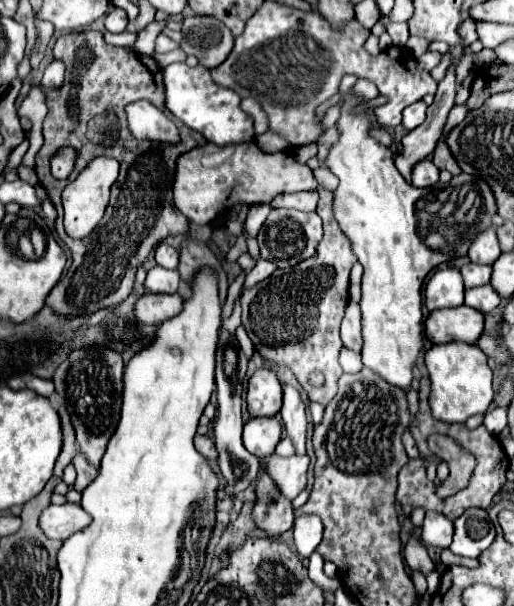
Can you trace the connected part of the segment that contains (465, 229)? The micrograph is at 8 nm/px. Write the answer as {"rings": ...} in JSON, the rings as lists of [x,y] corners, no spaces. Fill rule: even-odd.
{"rings":[[[347,95],[345,99],[347,99],[347,101],[345,101],[345,105],[341,107],[341,119],[339,119],[341,137],[339,137],[339,141],[331,147],[329,157],[323,161],[323,165],[329,167],[329,169],[339,177],[339,181],[341,181],[339,187],[337,187],[337,191],[335,191],[335,203],[333,203],[333,207],[335,207],[335,217],[337,217],[337,221],[339,221],[341,229],[345,231],[345,235],[351,239],[353,251],[355,251],[359,263],[365,267],[363,285],[361,285],[361,289],[363,289],[363,299],[361,299],[361,313],[363,313],[363,365],[369,367],[369,369],[373,369],[375,373],[379,373],[387,383],[397,385],[397,387],[401,387],[401,389],[407,389],[407,387],[411,385],[411,381],[413,381],[411,367],[413,367],[413,363],[415,363],[415,359],[417,359],[417,353],[419,353],[421,347],[423,347],[423,339],[421,339],[421,317],[423,317],[423,315],[421,315],[421,285],[423,285],[423,279],[425,279],[427,273],[429,273],[431,269],[435,269],[437,265],[441,265],[441,263],[445,263],[445,261],[451,261],[451,259],[455,259],[455,257],[465,257],[469,245],[473,243],[473,239],[475,239],[477,233],[479,233],[479,221],[481,221],[481,231],[493,227],[491,217],[495,215],[495,211],[493,211],[493,209],[487,211],[487,209],[479,207],[479,205],[477,205],[477,197],[471,197],[471,205],[469,205],[467,215],[465,215],[465,217],[457,217],[459,209],[465,205],[467,195],[475,195],[475,193],[467,193],[467,175],[465,175],[465,173],[461,173],[459,177],[453,177],[453,181],[451,181],[449,185],[435,183],[433,187],[419,189],[419,187],[413,187],[411,183],[407,183],[407,181],[403,179],[403,175],[401,175],[401,173],[395,169],[395,165],[393,165],[393,153],[369,135],[371,115],[369,115],[369,113],[359,113],[359,115],[353,113],[353,107],[357,105],[357,101],[361,103],[363,99],[355,99],[355,97],[351,97],[351,95]]]}

